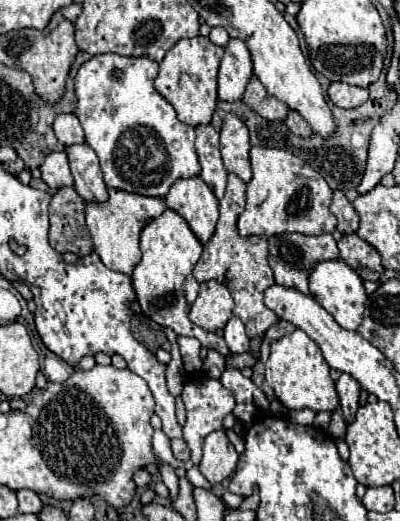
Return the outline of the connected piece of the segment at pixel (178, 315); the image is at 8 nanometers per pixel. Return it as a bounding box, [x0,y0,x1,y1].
[132,210,232,356]

